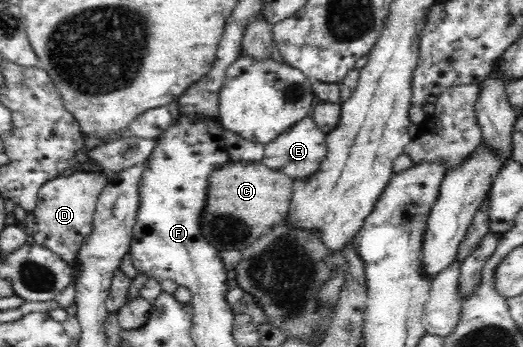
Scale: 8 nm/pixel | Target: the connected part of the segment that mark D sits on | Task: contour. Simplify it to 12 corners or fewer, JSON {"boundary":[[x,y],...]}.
{"boundary":[[105,170],[38,191],[32,236],[73,263],[93,229]]}

